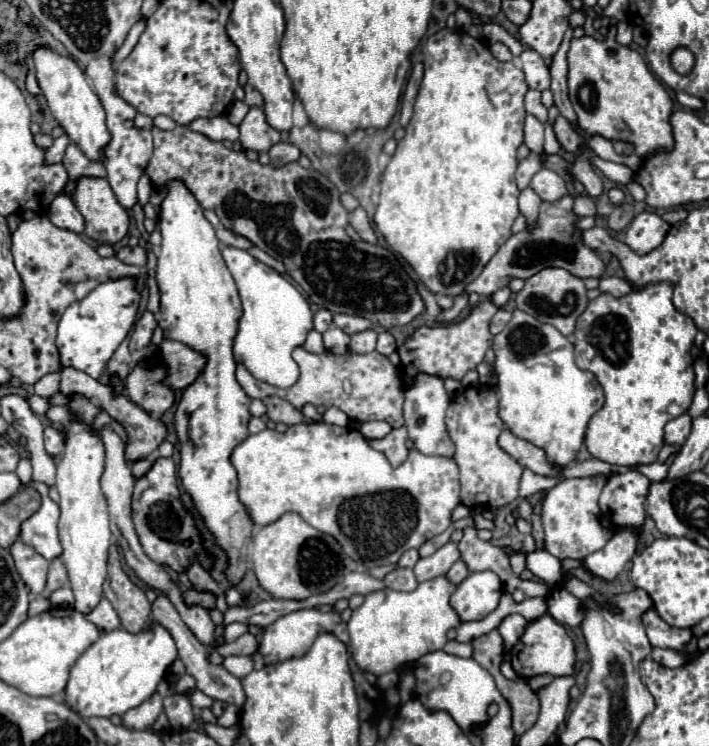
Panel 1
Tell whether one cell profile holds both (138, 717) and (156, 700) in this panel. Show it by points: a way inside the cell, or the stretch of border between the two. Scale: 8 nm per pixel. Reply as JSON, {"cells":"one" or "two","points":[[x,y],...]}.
{"cells":"one","points":[[149,708]]}

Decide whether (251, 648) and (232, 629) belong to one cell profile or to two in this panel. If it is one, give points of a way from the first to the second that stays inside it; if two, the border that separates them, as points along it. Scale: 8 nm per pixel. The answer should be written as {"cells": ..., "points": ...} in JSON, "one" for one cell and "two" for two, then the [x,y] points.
{"cells":"two","points":[[222,642],[233,642],[233,640],[240,638],[241,636],[243,636],[243,634],[246,634],[248,631]]}

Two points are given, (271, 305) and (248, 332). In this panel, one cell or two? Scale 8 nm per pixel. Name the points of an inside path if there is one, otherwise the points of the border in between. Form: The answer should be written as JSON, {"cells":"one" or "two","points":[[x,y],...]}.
{"cells":"one","points":[[263,320]]}

